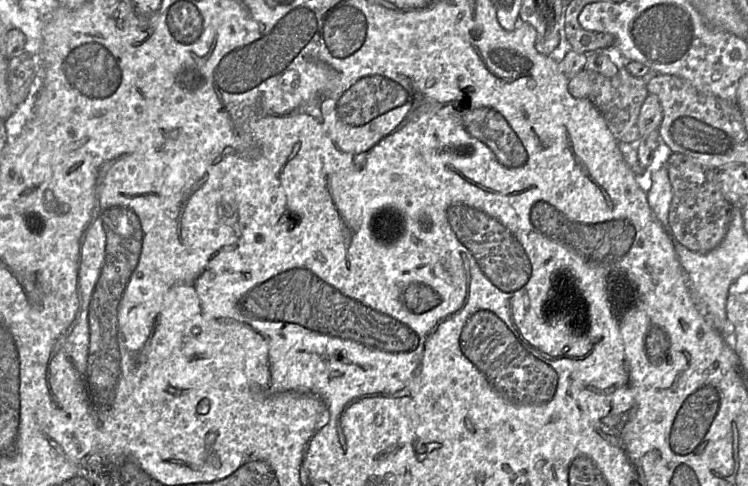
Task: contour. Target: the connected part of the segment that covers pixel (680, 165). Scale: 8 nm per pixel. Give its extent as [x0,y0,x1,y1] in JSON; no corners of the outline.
[667,153,732,253]

